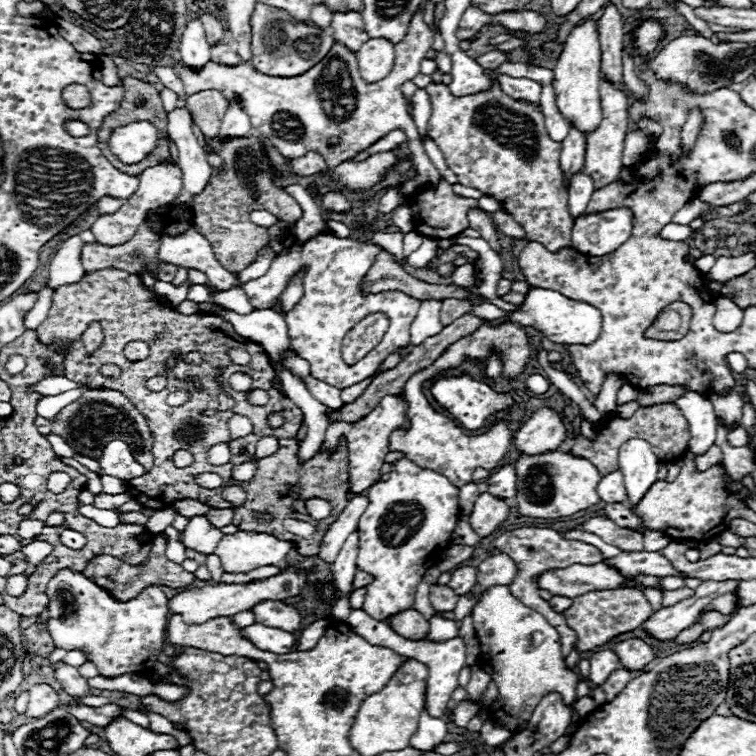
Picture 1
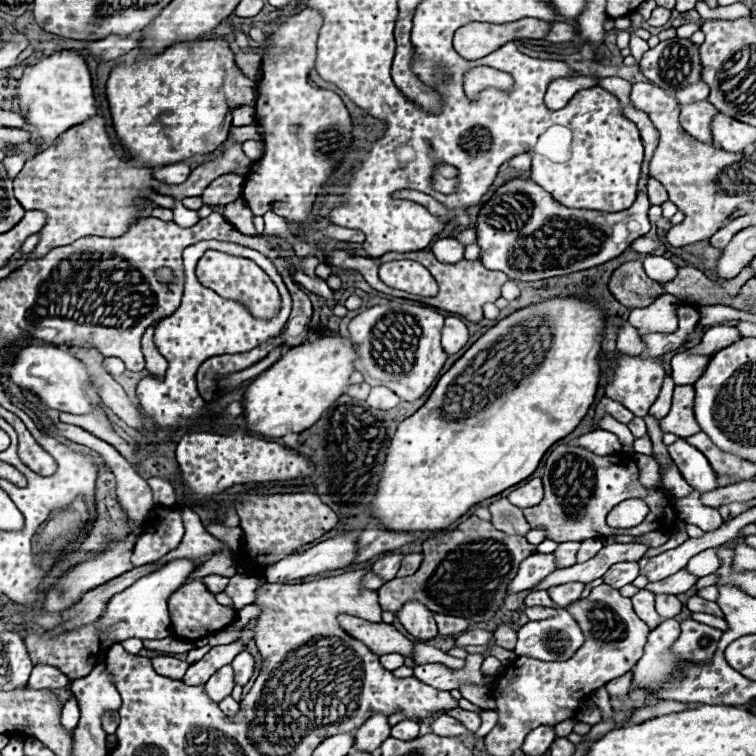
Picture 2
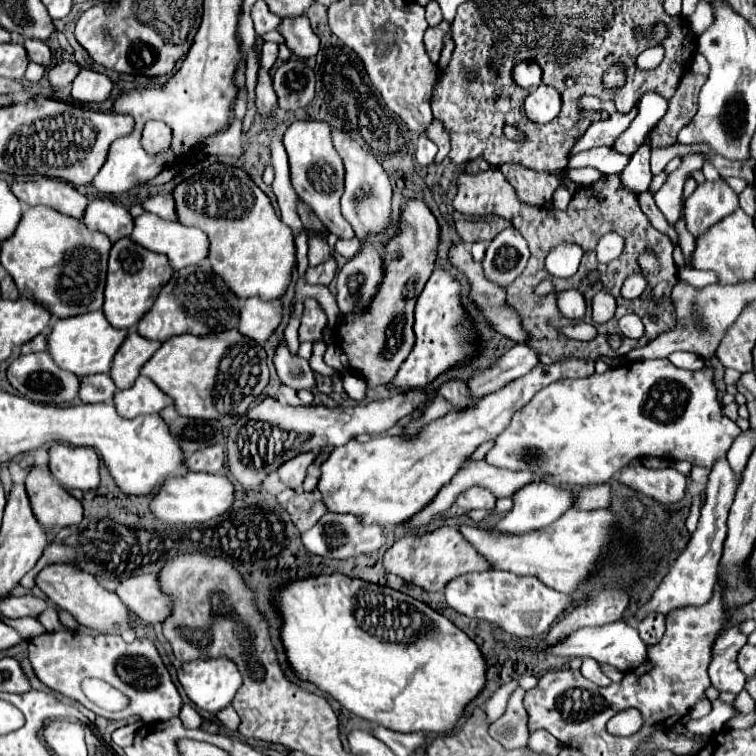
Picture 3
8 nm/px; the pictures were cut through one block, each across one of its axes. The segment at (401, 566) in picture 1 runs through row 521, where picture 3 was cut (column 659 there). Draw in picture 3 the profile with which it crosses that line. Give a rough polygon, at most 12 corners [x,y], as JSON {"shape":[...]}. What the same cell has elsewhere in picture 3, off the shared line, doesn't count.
{"shape":[[710,368],[542,388],[486,462],[554,486],[646,456],[712,468],[740,432]]}

